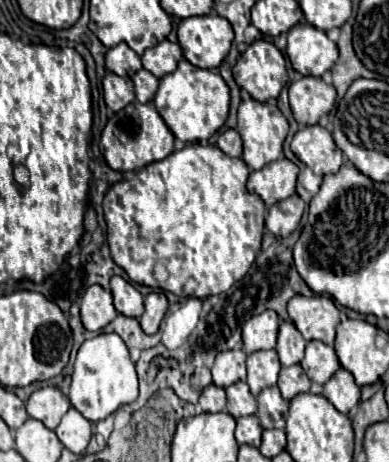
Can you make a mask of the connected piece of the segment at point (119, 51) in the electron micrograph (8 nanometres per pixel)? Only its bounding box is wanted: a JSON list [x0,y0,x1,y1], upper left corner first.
[106,44,142,76]

